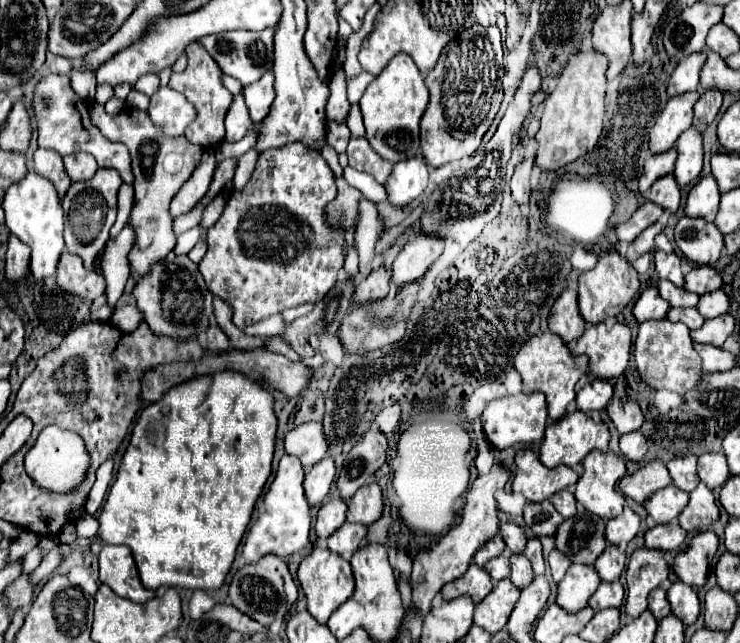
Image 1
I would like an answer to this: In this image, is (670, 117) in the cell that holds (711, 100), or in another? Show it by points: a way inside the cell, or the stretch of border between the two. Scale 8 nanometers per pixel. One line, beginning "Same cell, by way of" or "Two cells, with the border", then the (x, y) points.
Two cells, with the border (693, 126), (693, 108), (695, 107), (695, 104), (699, 102), (699, 100), (701, 99), (700, 90)

